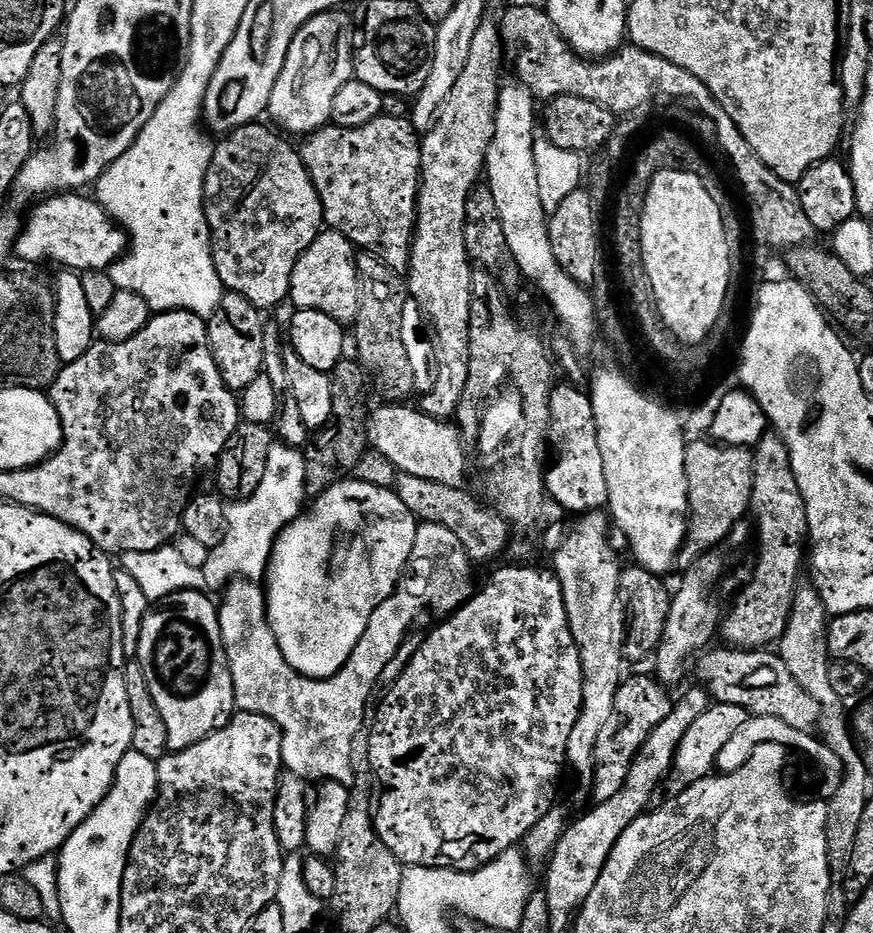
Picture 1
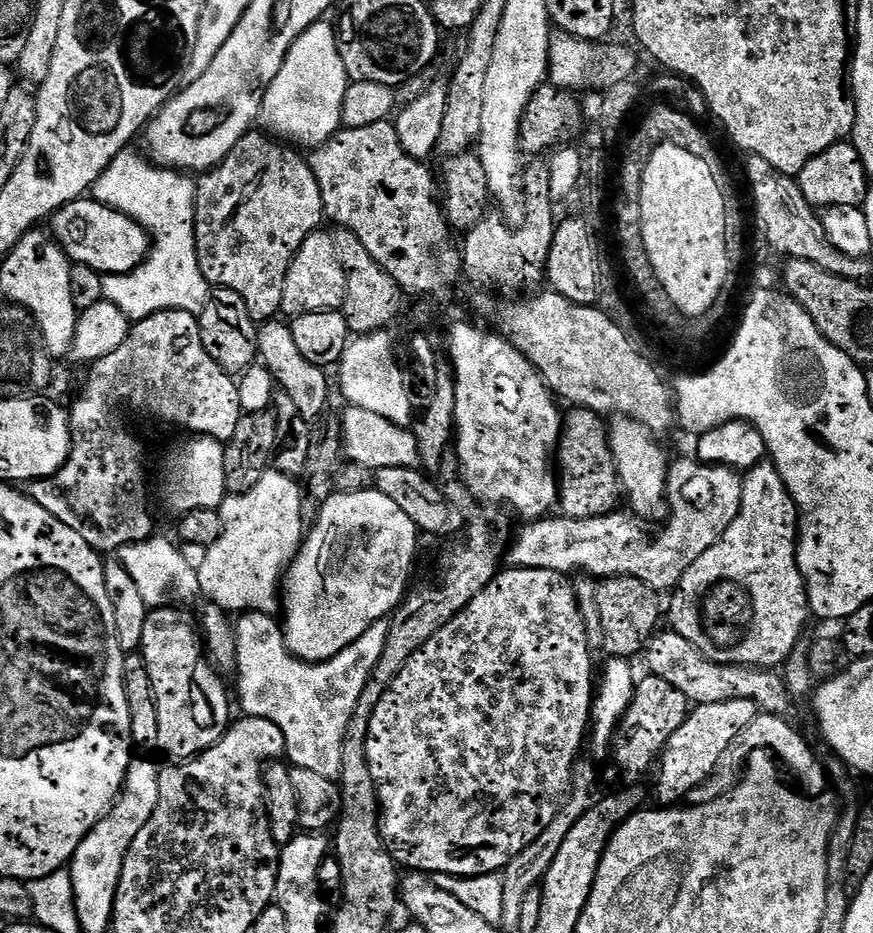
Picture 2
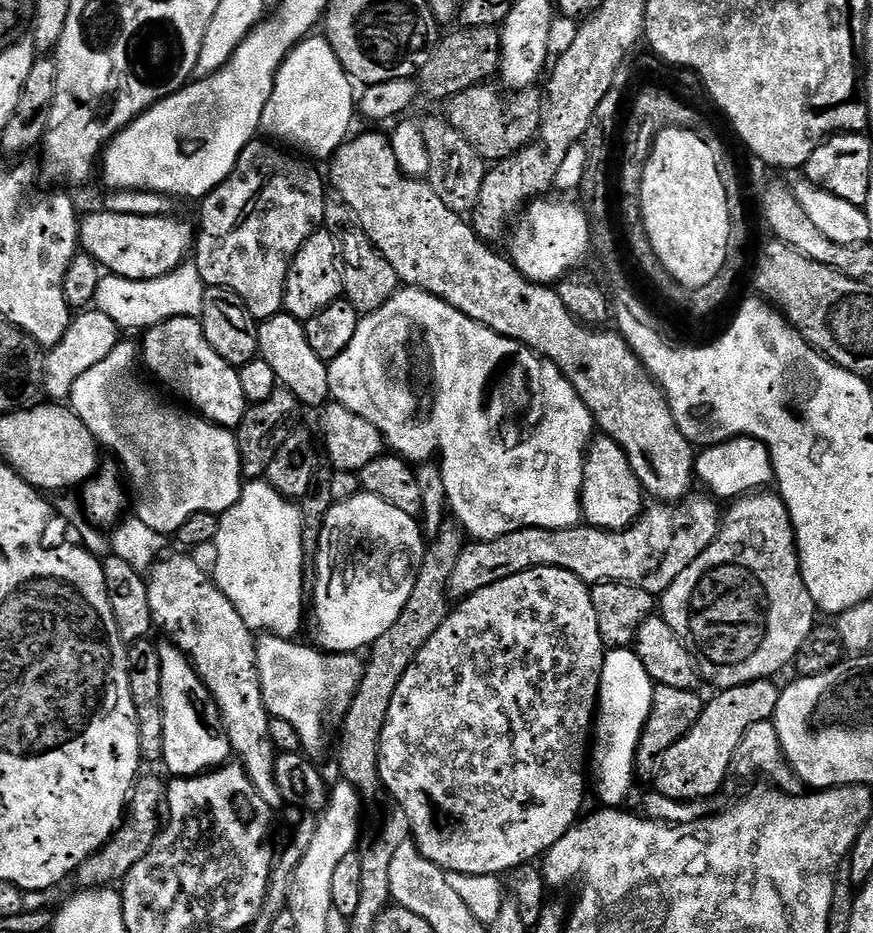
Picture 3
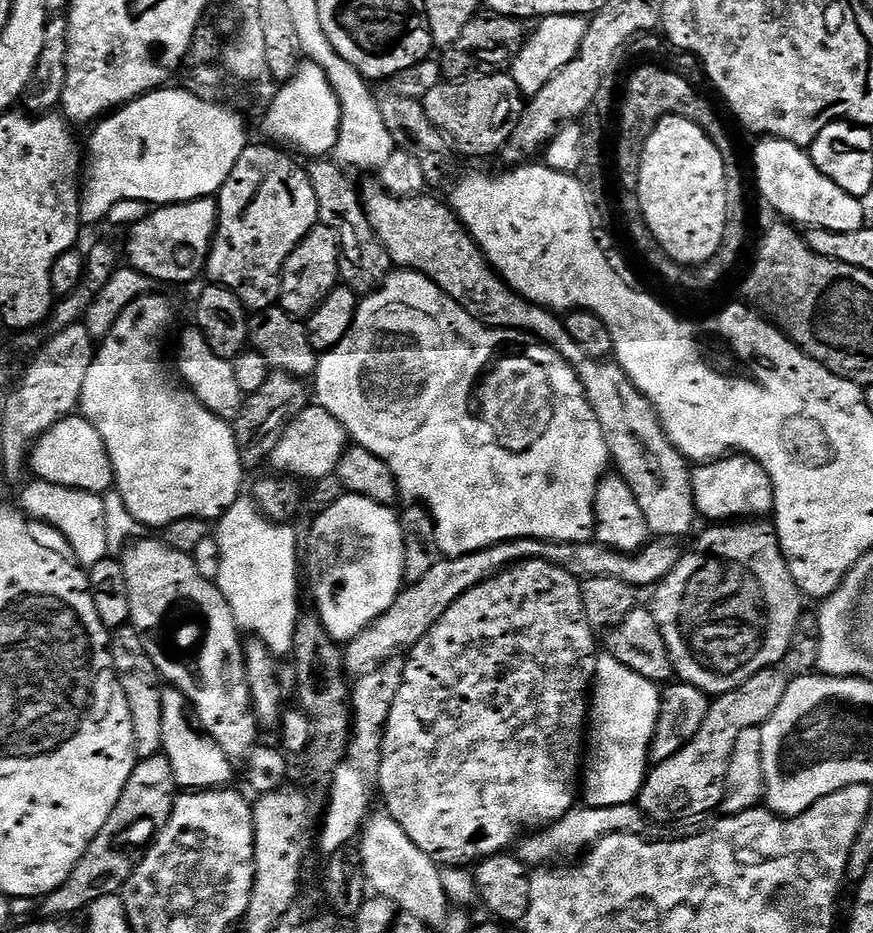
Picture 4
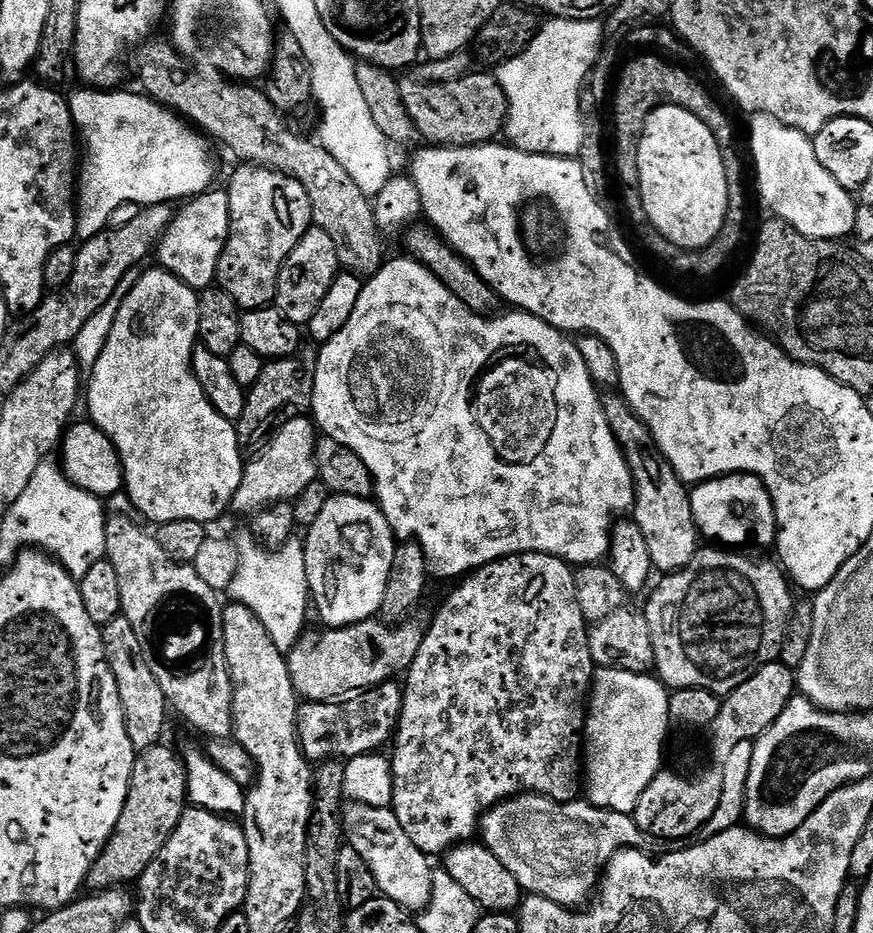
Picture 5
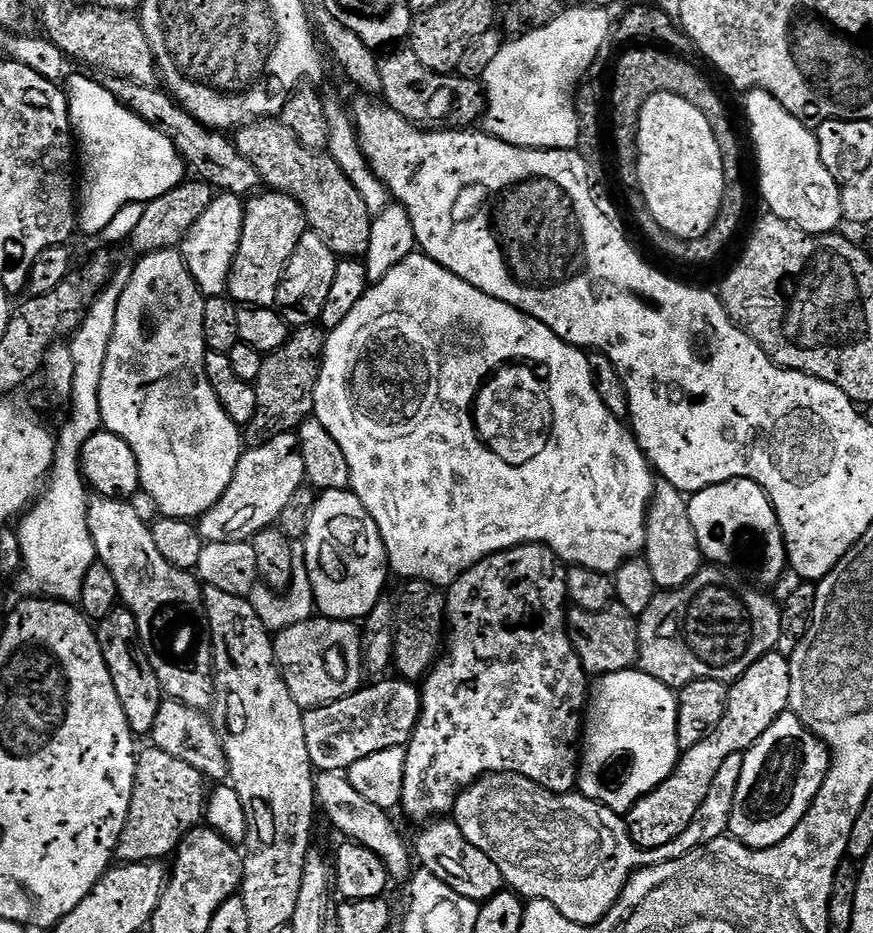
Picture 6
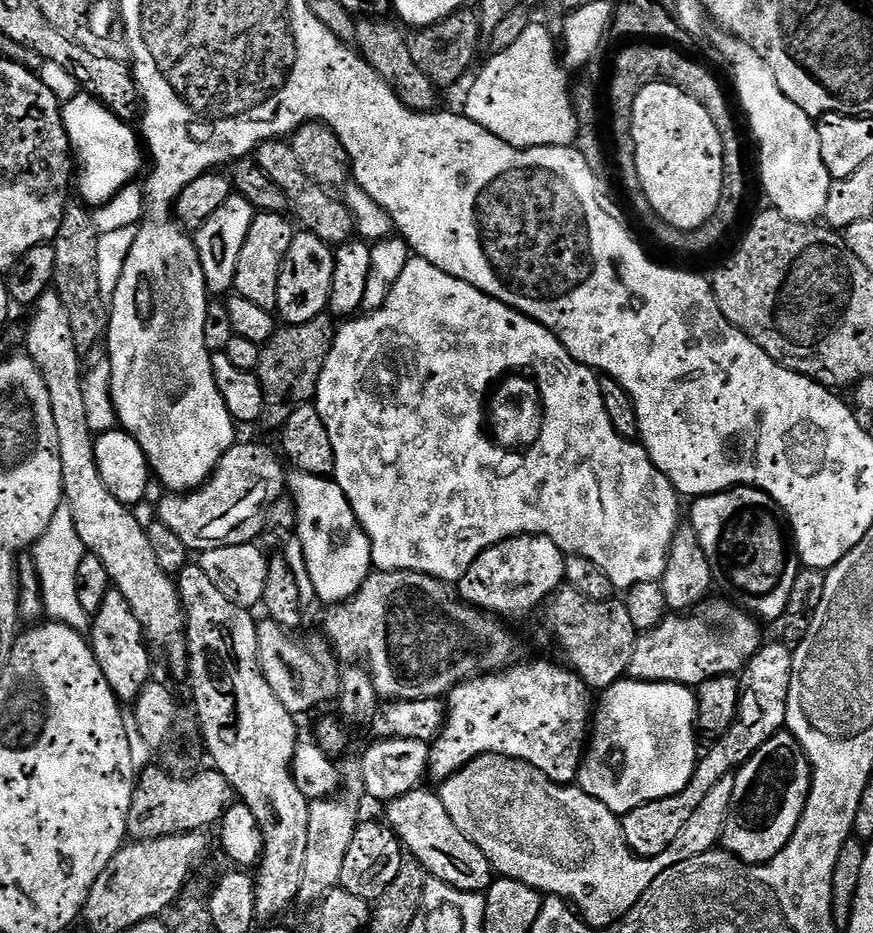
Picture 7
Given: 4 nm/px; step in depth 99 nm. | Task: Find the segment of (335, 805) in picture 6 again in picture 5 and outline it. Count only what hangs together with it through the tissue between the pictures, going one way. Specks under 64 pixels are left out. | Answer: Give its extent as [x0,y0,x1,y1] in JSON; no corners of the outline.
[342,802,434,910]

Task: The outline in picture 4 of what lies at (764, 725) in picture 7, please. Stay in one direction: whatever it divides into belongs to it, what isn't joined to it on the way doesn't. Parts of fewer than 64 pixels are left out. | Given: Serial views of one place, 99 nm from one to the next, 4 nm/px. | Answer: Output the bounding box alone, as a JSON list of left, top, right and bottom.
[638,667,789,821]

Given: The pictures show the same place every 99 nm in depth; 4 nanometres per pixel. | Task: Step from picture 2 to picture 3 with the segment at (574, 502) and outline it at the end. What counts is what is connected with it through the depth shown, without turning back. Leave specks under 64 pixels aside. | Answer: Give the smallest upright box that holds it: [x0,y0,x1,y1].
[580,434,645,532]

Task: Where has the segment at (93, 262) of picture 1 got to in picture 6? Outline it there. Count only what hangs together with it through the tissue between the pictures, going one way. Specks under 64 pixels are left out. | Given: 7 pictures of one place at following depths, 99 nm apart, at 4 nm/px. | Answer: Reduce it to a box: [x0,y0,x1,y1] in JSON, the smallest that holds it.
[182,192,245,298]

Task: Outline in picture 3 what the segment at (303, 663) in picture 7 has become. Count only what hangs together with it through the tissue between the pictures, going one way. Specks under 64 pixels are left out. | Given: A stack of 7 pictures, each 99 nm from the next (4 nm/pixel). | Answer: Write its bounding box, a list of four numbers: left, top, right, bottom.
[447,495,721,602]

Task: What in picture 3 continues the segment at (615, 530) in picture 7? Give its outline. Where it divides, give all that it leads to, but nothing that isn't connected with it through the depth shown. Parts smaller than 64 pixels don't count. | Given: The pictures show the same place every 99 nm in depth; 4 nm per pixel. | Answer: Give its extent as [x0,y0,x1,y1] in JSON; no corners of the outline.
[328,287,594,541]

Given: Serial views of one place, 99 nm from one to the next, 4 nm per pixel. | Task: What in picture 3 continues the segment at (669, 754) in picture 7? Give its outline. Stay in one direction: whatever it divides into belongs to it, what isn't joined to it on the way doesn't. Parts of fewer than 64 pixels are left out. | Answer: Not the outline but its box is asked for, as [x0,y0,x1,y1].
[590,648,654,808]

